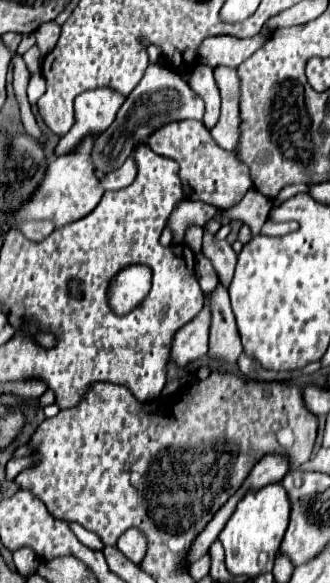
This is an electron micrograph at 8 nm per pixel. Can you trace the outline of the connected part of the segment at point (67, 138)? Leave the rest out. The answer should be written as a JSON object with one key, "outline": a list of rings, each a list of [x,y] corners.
{"outline":[[[97,88],[75,98],[75,126],[55,146],[55,156],[75,150],[75,146],[89,134],[103,132],[115,120],[125,96],[113,88]]]}

